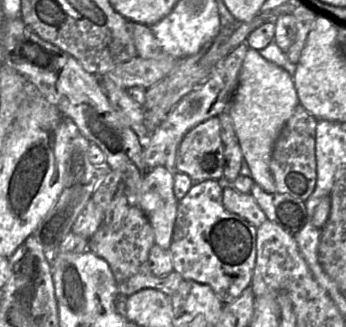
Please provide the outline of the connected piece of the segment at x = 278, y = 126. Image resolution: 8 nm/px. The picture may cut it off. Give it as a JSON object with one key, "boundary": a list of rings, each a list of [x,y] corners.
{"boundary":[[[249,48],[227,111],[233,120],[243,158],[251,171],[251,178],[269,193],[277,192],[270,171],[274,144],[299,104],[293,77],[285,69],[261,56],[258,50]]]}

